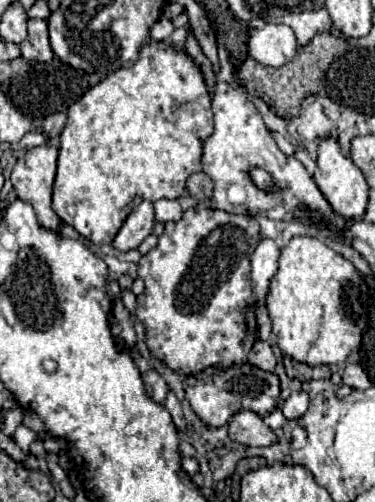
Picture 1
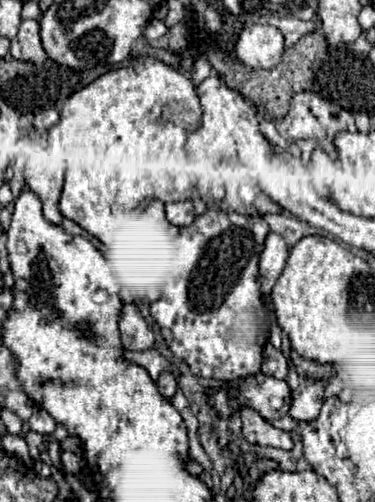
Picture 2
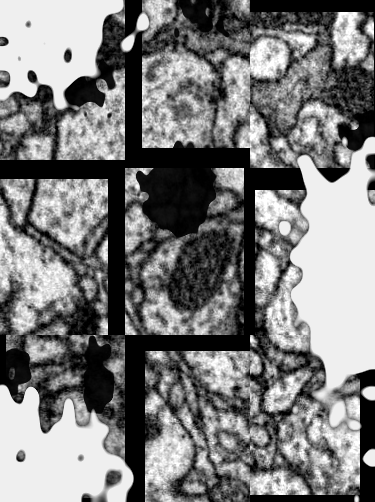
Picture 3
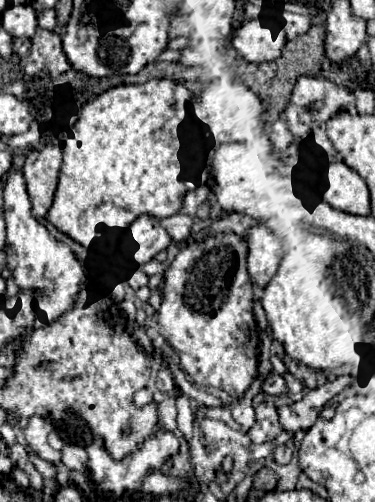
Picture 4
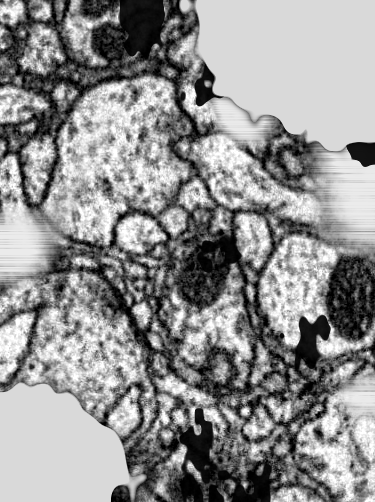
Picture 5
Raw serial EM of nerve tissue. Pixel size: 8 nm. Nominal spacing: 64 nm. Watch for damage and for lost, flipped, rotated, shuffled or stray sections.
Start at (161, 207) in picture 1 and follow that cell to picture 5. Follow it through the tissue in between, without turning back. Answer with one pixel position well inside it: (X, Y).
(175, 221)

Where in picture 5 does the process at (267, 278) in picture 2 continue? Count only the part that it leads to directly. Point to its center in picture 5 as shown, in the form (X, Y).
(252, 235)

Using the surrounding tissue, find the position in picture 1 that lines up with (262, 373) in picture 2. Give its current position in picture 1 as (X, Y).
(251, 372)

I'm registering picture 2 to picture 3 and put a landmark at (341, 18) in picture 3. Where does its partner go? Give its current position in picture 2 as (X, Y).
(332, 6)

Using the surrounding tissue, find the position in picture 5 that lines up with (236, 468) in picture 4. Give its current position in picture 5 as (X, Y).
(231, 459)

